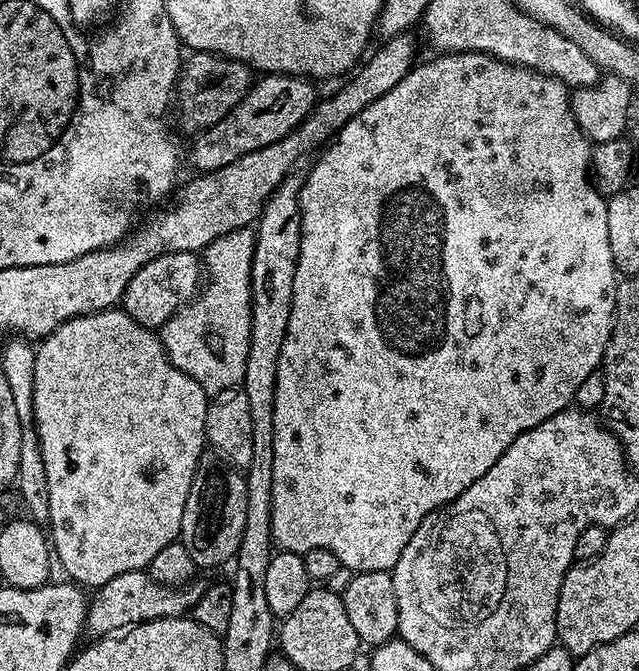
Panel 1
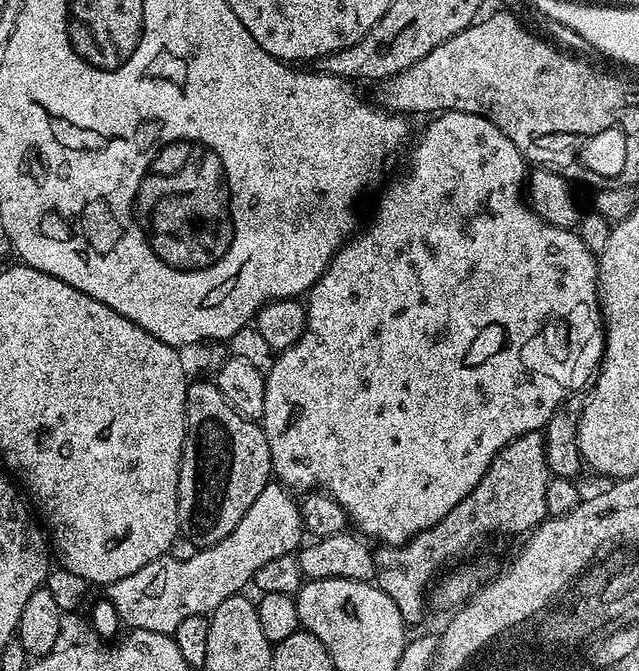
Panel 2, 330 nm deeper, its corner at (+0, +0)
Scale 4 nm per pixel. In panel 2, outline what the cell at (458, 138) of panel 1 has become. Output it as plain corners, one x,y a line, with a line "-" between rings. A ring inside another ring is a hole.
441,112
433,115
429,120
432,121
425,126
424,133
417,138
416,145
413,146
412,153
408,156
408,169
405,170
404,176
398,177
381,194
380,201
376,204
376,213
373,214
372,221
365,226
364,232
357,231
351,239
336,251
336,257
330,261
327,270
322,274
322,278
318,278
318,282
307,292
306,311
308,317
306,318
302,338
298,338
298,342
294,342
294,346
290,346
273,359
272,368
264,378
266,382
266,410
264,411
262,427
266,434
266,442
270,446
272,471
275,479
289,490
297,490
296,488
312,490
315,489
312,487
317,484
320,487
317,489
333,496
344,507
349,521
353,525
357,524
361,528
359,531
365,537
373,536
374,539
380,540
376,542
384,546
404,544
410,538
417,536
422,530
442,522
442,518
446,518
446,514
450,514
450,510
454,510
454,506
458,506
458,502
462,502
462,498
466,498
466,494
470,494
470,490
474,490
474,486
478,486
478,482
482,482
482,474
486,474
490,462
494,462
494,458
498,454
498,450
502,450
502,446
506,446
511,440
522,434
541,431
547,425
548,419
563,405
560,403
571,392
578,391
584,383
587,385
593,379
594,373
602,363
604,341
606,339
606,321
602,315
596,278
597,257
588,249
586,242
582,242
579,231
571,228
559,228
544,220
522,195
522,185
526,180
526,171
524,172
526,161
514,146
514,142
510,142
510,138
506,134
502,134
502,130
498,130
498,126
494,126
494,122
490,122
485,116
479,116
478,114

